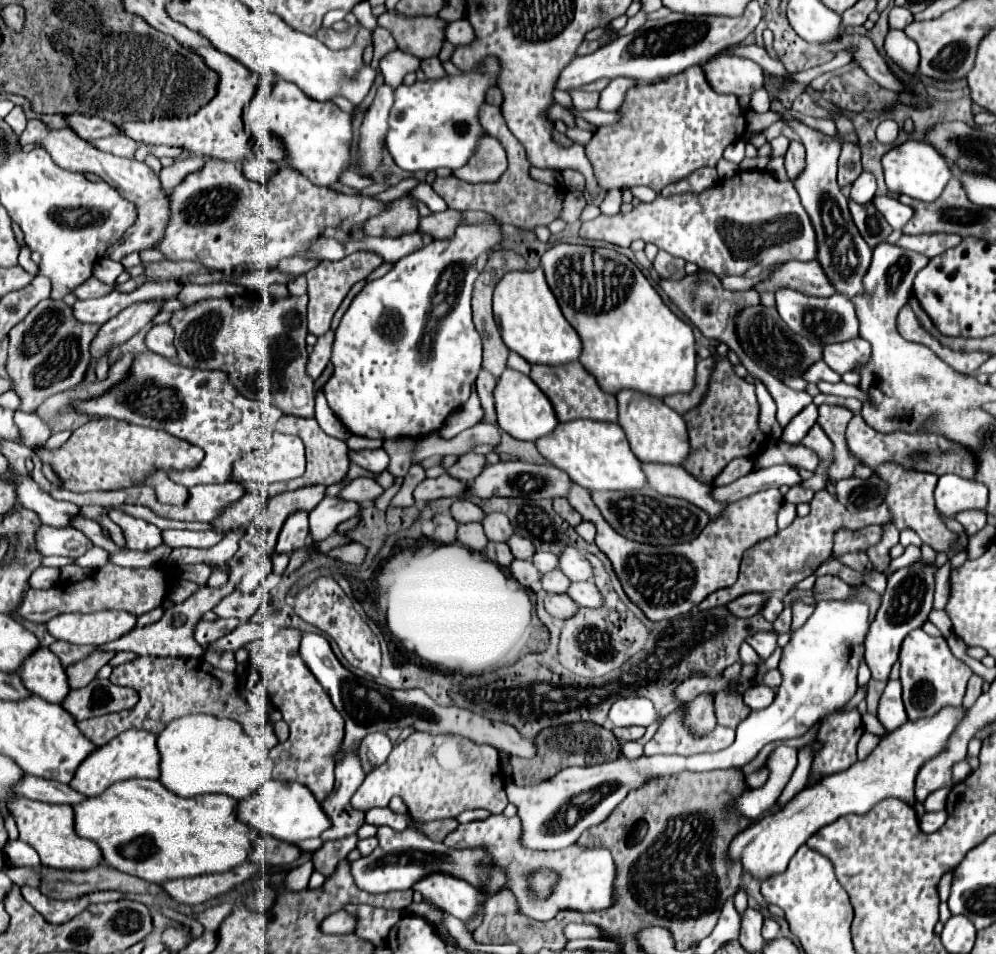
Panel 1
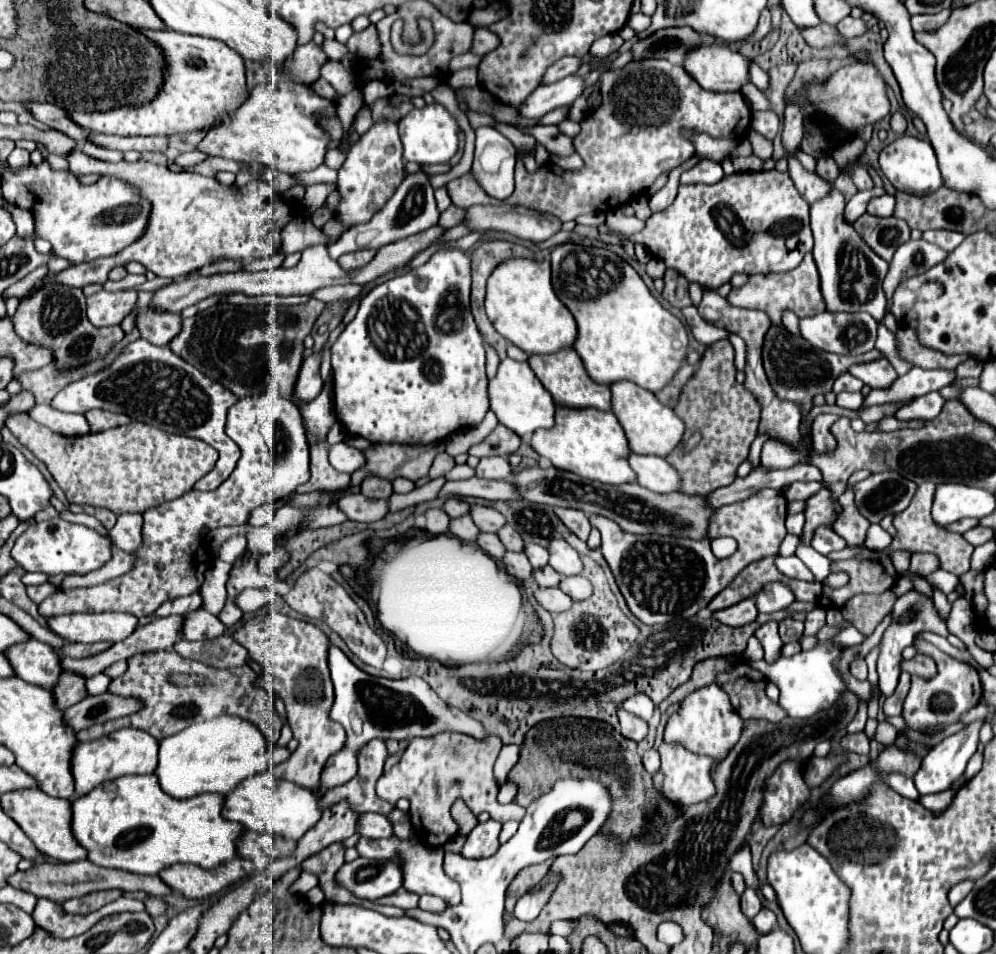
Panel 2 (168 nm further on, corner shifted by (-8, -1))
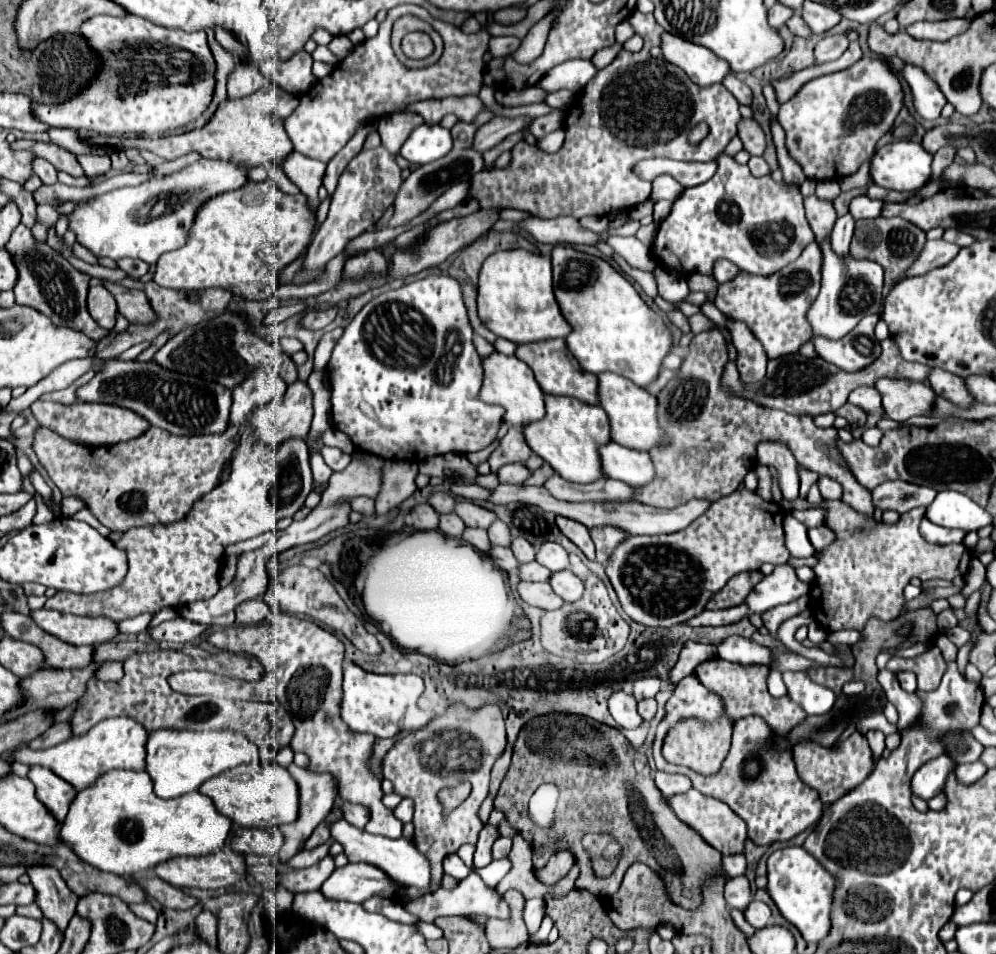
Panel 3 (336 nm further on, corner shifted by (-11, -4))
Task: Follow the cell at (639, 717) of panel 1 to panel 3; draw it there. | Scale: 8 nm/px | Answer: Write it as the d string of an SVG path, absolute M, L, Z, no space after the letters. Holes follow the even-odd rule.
M646 677L646 679L636 679L634 681L634 697L638 701L646 699L646 697L654 697L660 691L662 679L658 677Z

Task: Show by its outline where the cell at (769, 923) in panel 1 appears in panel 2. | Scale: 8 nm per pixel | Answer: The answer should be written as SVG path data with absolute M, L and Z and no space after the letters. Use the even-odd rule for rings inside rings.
M763 908L763 910L755 916L753 926L755 926L755 930L757 930L759 934L767 934L767 932L771 932L771 930L777 926L777 916L775 916L771 910Z

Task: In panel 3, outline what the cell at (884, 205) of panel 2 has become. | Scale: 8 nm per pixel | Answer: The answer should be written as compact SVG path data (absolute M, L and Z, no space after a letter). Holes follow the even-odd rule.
M858 195L850 201L850 215L854 215L854 219L874 219L882 213L882 201L870 199L868 195Z

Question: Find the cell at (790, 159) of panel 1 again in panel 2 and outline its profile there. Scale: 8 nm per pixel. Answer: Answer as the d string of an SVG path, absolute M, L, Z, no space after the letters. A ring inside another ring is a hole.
M787 158L789 160L789 176L791 180L795 182L799 194L809 202L813 204L815 200L823 198L827 192L829 192L829 184L825 180L821 180L817 176L817 172L809 172L801 166L801 162L797 158Z

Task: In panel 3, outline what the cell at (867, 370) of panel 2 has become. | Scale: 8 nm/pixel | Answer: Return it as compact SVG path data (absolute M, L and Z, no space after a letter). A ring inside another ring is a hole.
M880 379L876 389L882 395L882 407L886 415L898 423L908 421L914 415L932 415L936 393L926 383L906 379Z

